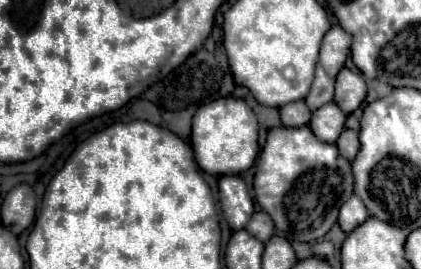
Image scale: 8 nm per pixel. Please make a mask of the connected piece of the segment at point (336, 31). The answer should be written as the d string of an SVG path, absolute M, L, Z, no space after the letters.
M333 26L325 34L321 52L319 52L319 64L325 68L325 72L331 78L335 78L339 74L339 70L345 66L349 48L351 48L351 38L349 38L349 34L345 34L345 30L341 30L341 26Z

